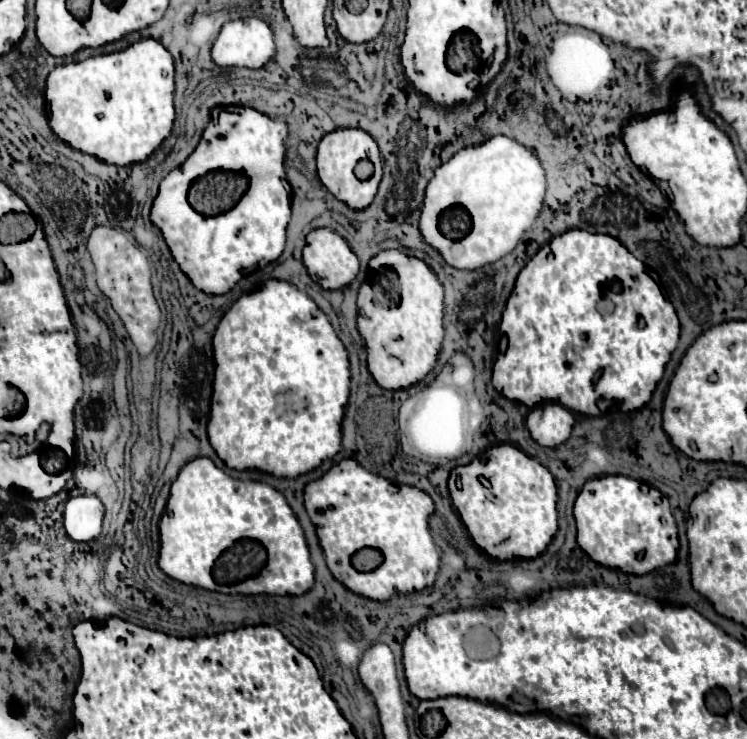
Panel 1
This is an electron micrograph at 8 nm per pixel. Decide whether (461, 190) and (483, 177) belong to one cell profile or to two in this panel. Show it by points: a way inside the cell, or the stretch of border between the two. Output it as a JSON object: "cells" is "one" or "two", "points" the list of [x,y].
{"cells":"one","points":[[472,178]]}

